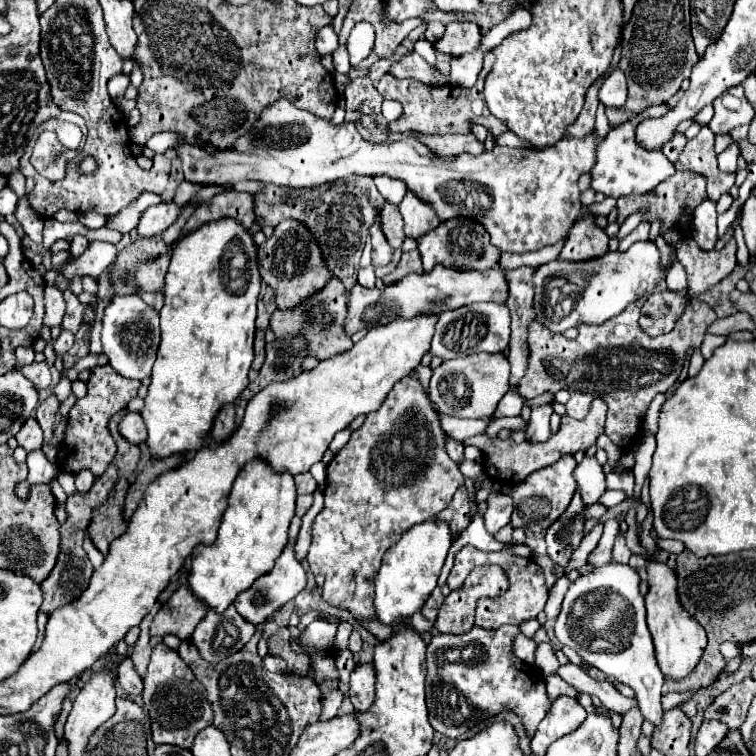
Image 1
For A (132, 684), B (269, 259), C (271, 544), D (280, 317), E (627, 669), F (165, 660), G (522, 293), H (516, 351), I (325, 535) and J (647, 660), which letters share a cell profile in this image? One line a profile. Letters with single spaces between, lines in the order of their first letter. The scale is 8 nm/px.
A
B
C
D
E J
F
G H
I

